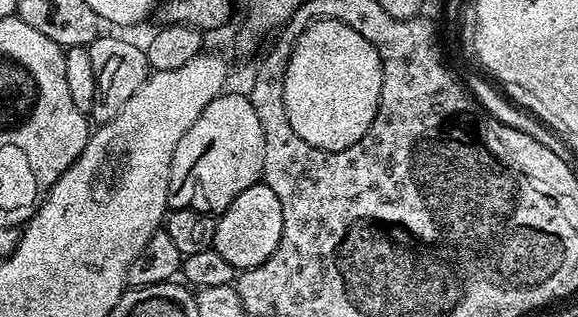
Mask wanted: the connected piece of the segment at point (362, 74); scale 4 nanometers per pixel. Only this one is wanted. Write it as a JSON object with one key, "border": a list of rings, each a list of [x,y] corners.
{"border":[[[338,20],[310,22],[294,42],[284,75],[284,107],[304,142],[325,151],[343,151],[370,129],[382,93],[382,60],[353,27]]]}

